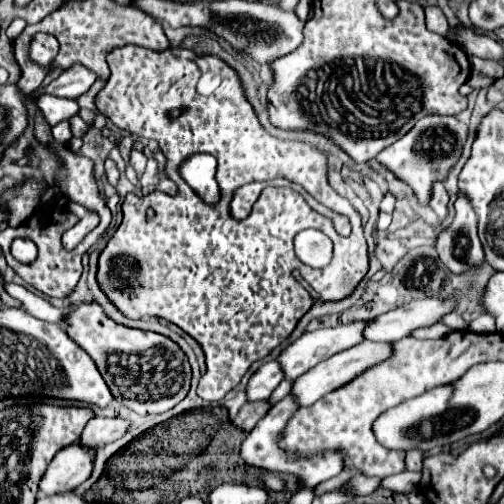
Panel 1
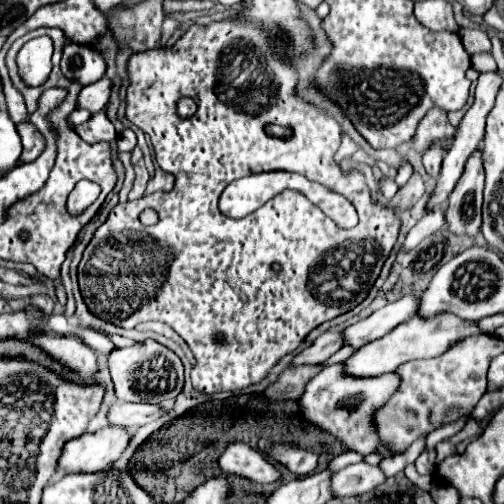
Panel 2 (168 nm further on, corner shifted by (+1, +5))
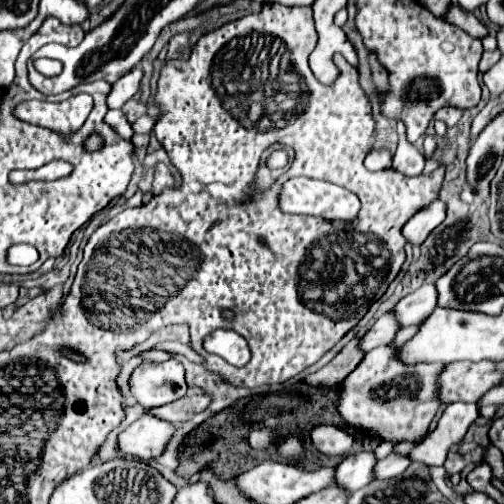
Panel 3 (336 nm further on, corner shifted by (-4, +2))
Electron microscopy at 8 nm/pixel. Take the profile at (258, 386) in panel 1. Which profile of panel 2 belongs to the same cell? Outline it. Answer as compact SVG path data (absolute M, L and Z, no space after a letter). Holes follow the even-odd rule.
M342 328L328 330L320 338L316 338L310 348L304 348L300 354L296 354L292 366L300 366L304 362L324 362L344 346L342 342Z

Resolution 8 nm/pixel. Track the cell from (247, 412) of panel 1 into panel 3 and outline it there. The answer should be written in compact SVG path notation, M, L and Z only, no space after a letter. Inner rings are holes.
M357 341L347 343L325 367L305 377L307 385L313 387L337 387L339 381L357 367L357 363L363 359L363 353L357 349Z

